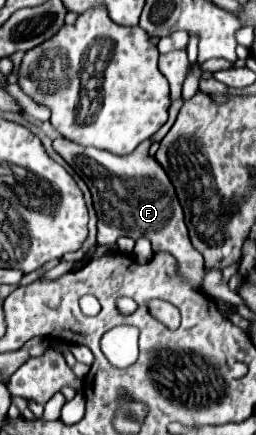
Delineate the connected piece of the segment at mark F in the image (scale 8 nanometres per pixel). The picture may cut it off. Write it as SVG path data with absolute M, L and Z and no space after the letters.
M65 138L53 140L55 152L81 176L81 180L89 186L93 196L93 206L97 212L97 244L111 246L119 236L131 236L137 240L139 236L147 236L153 244L153 250L165 250L175 256L177 272L193 288L201 288L203 284L203 256L191 244L189 230L185 224L185 216L181 204L175 196L175 188L169 182L165 170L159 166L155 158L149 156L151 142L145 140L127 156L117 156L107 150L81 146Z

